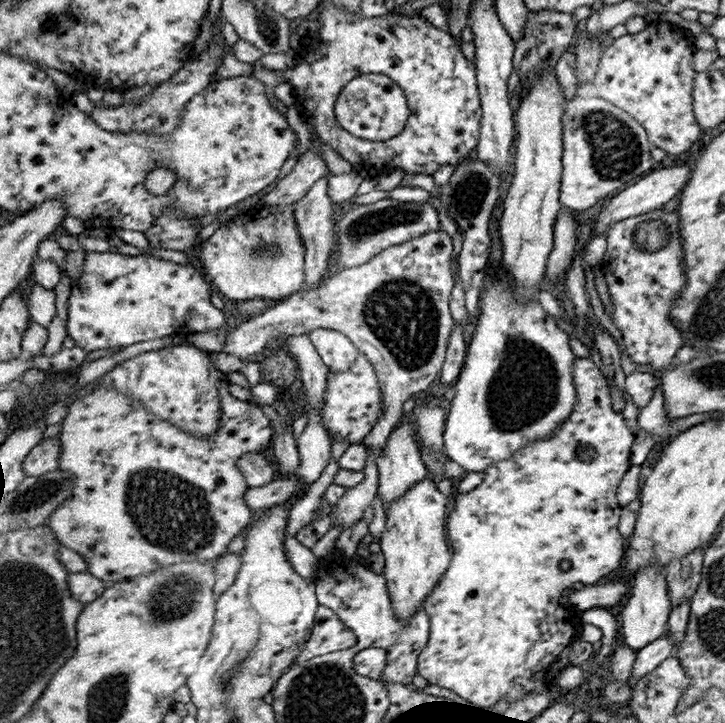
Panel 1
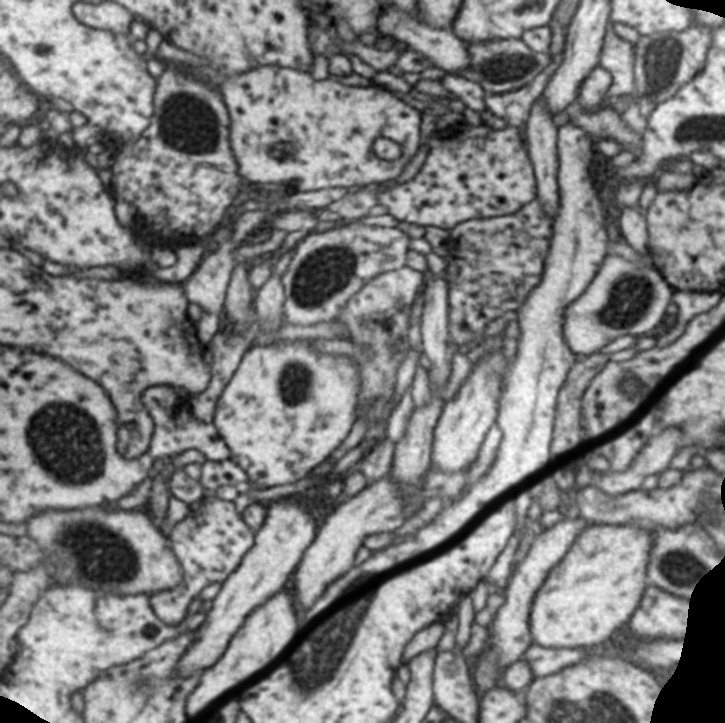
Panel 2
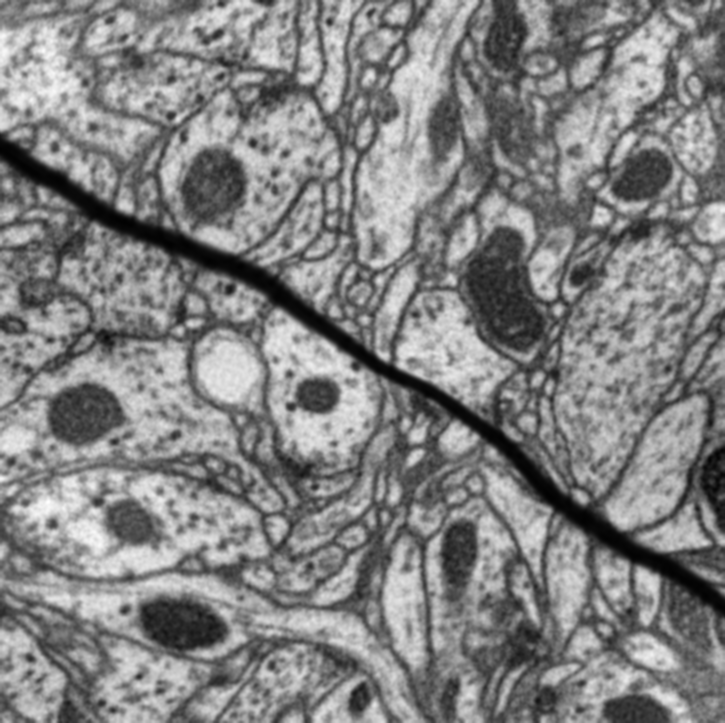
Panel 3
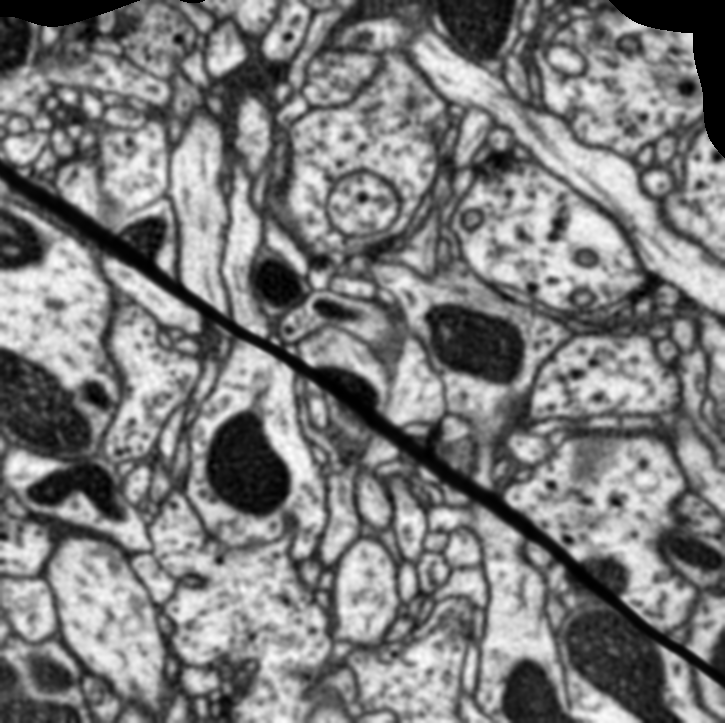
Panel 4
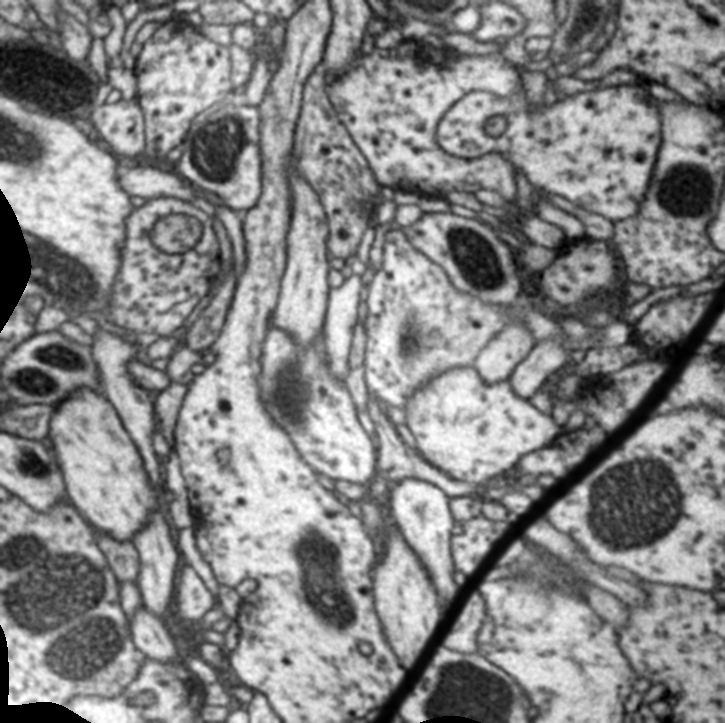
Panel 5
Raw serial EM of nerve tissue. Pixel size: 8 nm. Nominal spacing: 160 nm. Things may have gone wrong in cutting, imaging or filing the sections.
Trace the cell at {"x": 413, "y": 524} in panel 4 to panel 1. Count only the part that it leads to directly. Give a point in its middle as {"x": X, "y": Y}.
{"x": 396, "y": 310}

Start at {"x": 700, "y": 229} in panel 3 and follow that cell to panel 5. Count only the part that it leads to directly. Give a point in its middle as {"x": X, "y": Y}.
{"x": 145, "y": 183}

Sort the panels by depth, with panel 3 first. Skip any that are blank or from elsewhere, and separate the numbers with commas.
3, 2, 5, 1, 4

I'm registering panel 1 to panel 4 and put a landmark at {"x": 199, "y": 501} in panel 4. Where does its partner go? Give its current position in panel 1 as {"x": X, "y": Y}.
{"x": 571, "y": 413}

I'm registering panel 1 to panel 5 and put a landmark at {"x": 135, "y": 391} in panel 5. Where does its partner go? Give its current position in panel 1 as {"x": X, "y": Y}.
{"x": 673, "y": 396}

